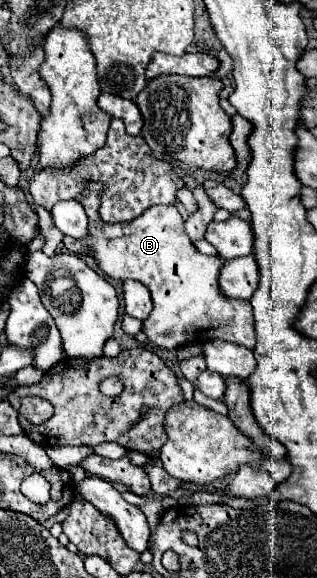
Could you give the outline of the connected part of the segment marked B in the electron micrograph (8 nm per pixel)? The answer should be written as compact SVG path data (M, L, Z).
M155 205L130 222L113 224L107 230L107 238L65 238L63 244L75 254L85 254L91 248L93 258L109 278L135 278L149 288L153 296L153 316L143 322L143 332L159 348L177 350L185 344L201 344L205 336L199 334L203 332L207 332L207 336L211 332L211 340L219 338L249 350L255 348L249 300L229 300L221 292L217 278L223 260L197 252L183 230L183 218L174 205Z

